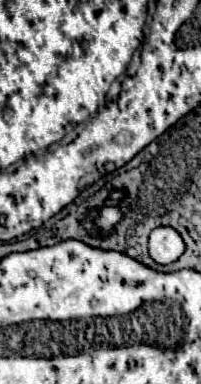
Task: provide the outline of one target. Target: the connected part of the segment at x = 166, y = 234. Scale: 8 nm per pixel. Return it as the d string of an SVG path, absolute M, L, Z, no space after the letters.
M157 227L151 231L149 253L161 265L169 265L185 253L185 241L179 237L179 231L175 231L173 227Z

